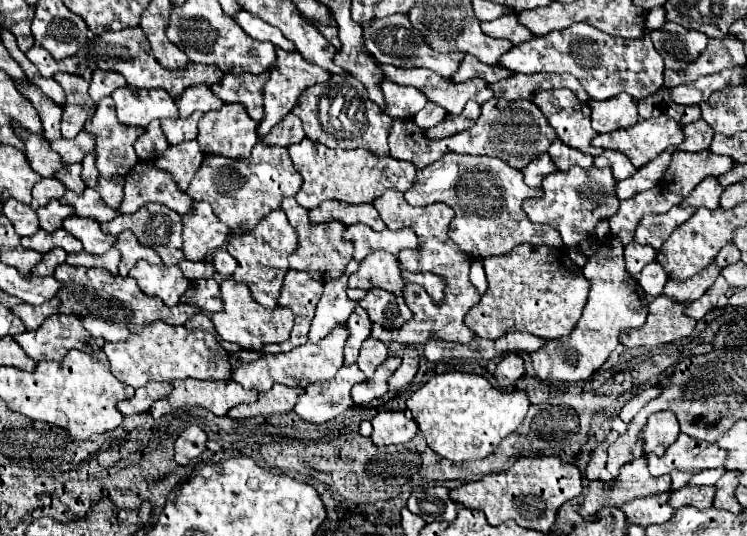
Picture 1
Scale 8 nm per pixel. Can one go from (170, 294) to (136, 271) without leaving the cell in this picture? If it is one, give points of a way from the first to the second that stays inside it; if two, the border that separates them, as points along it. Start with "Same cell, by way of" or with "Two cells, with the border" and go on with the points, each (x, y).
Same cell, by way of (153, 280)

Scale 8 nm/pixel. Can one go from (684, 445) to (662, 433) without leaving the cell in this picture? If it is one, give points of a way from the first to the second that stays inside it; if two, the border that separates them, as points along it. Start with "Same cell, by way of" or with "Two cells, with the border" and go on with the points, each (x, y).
Two cells, with the border (644, 454), (653, 453), (662, 456), (665, 450), (676, 441), (681, 432)

